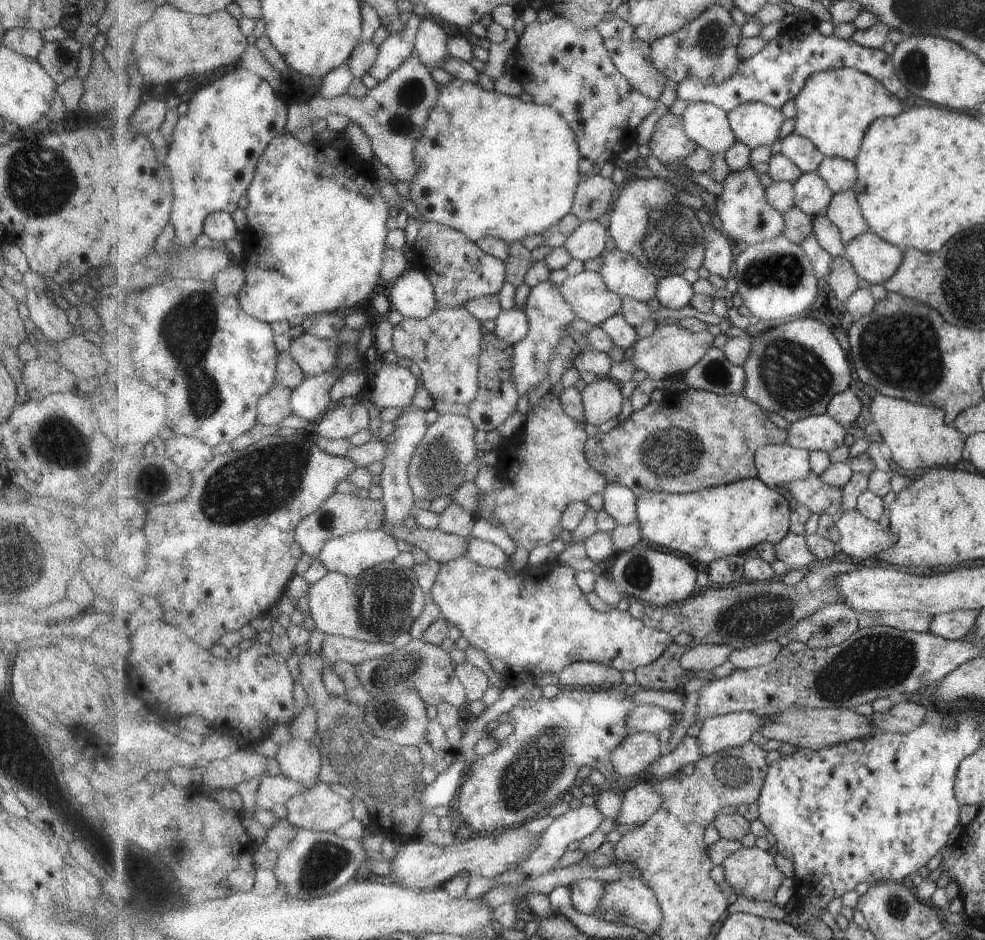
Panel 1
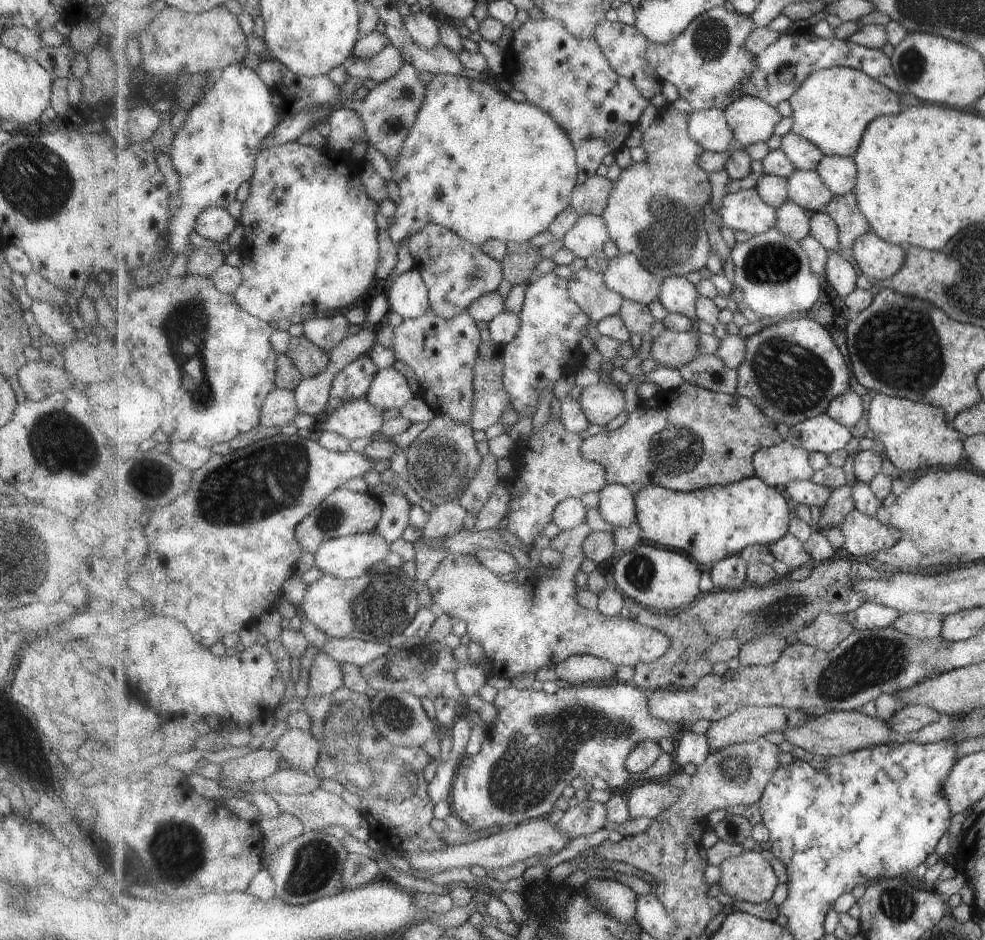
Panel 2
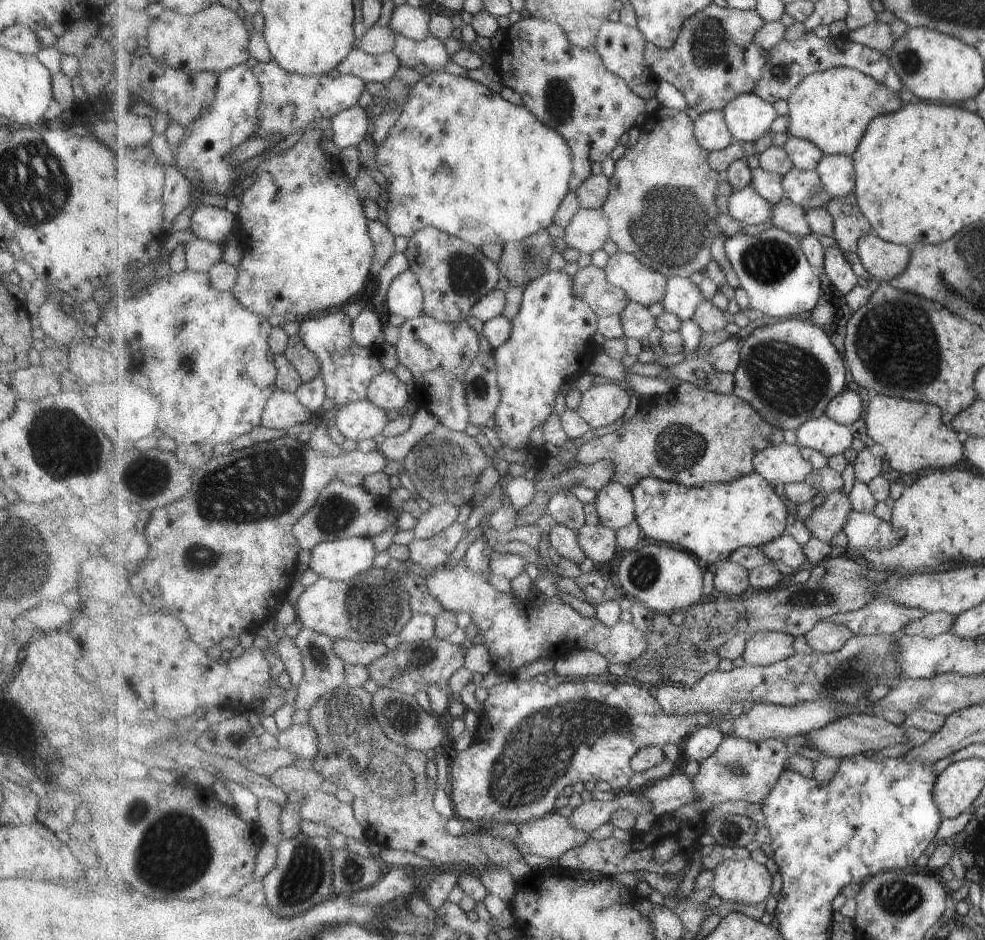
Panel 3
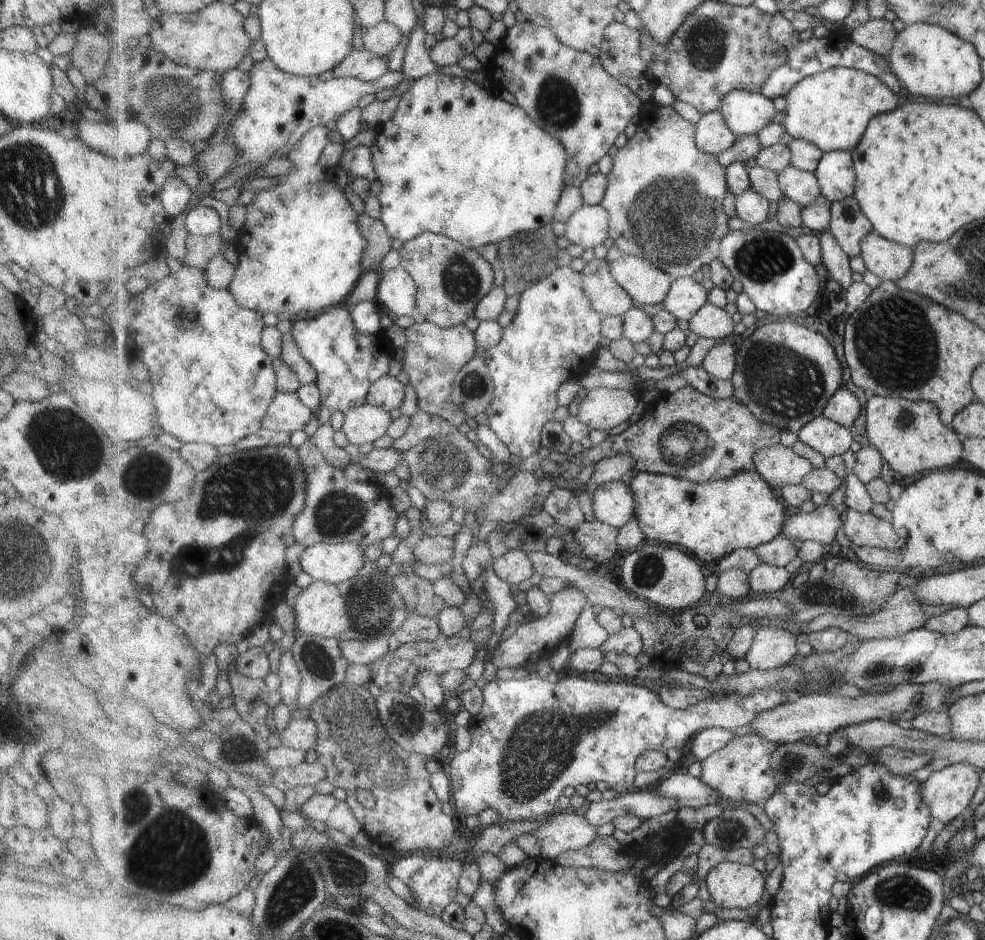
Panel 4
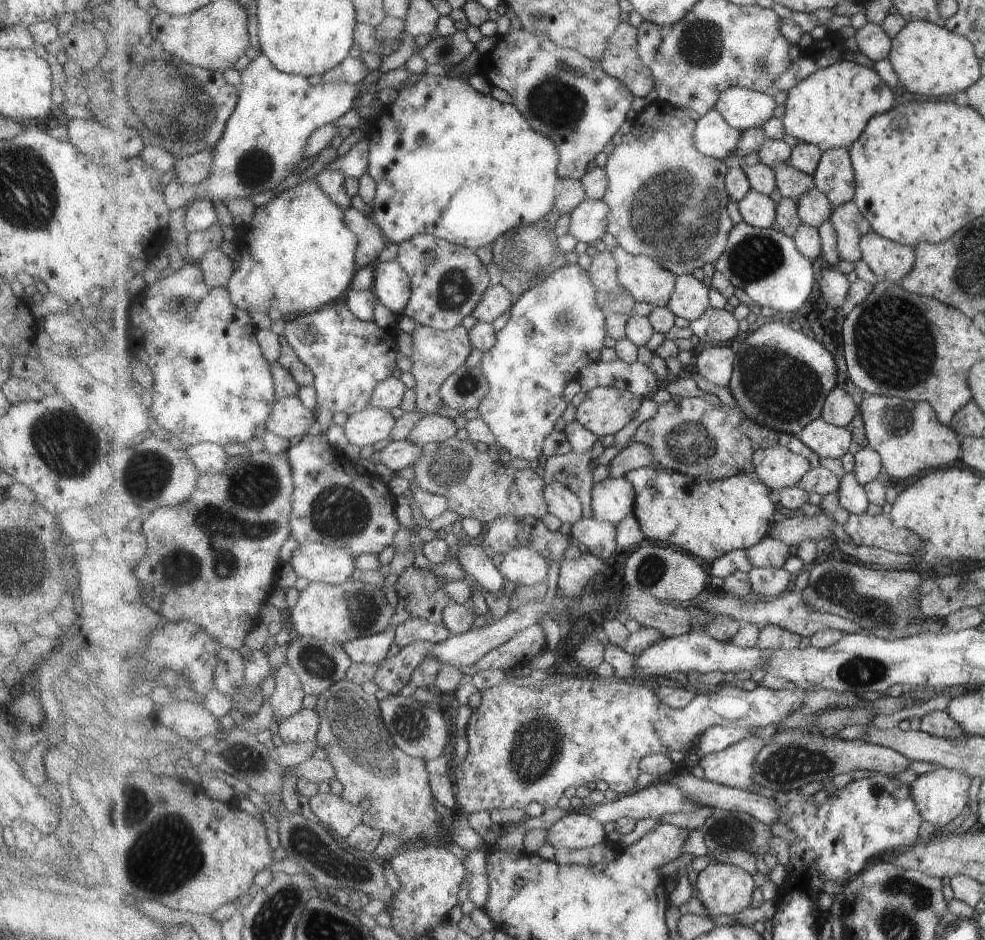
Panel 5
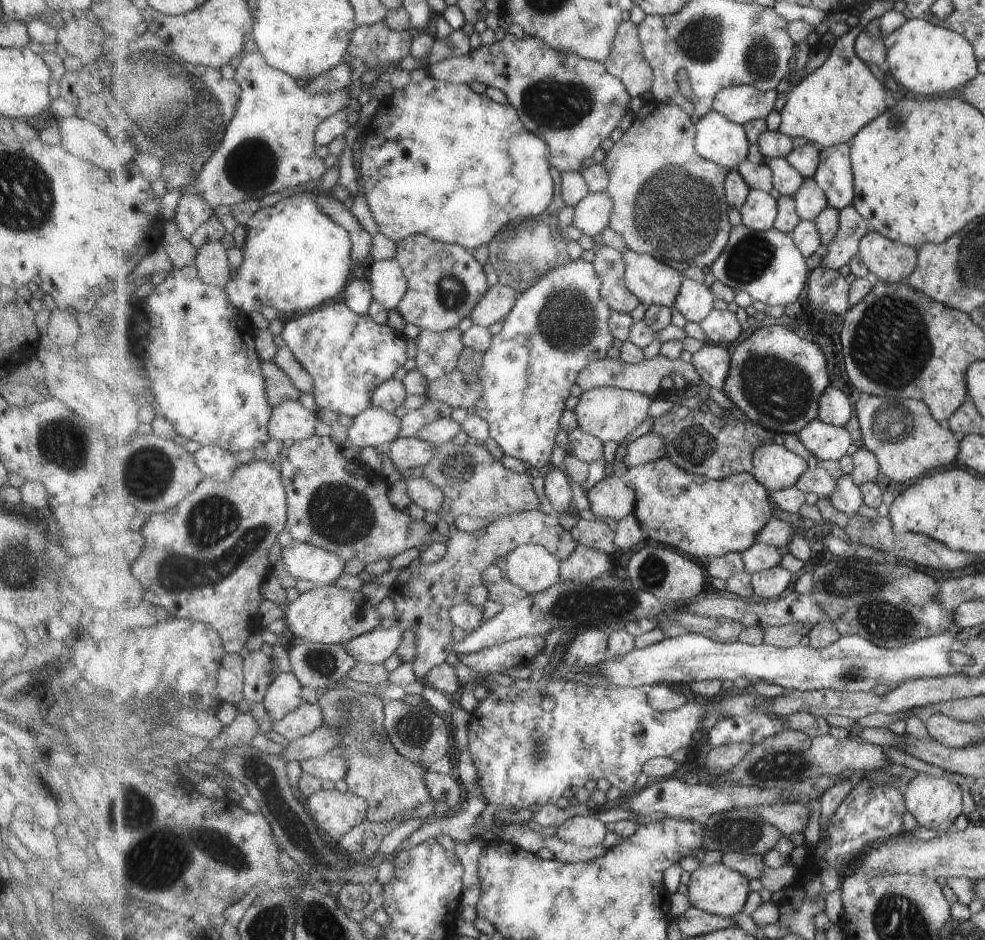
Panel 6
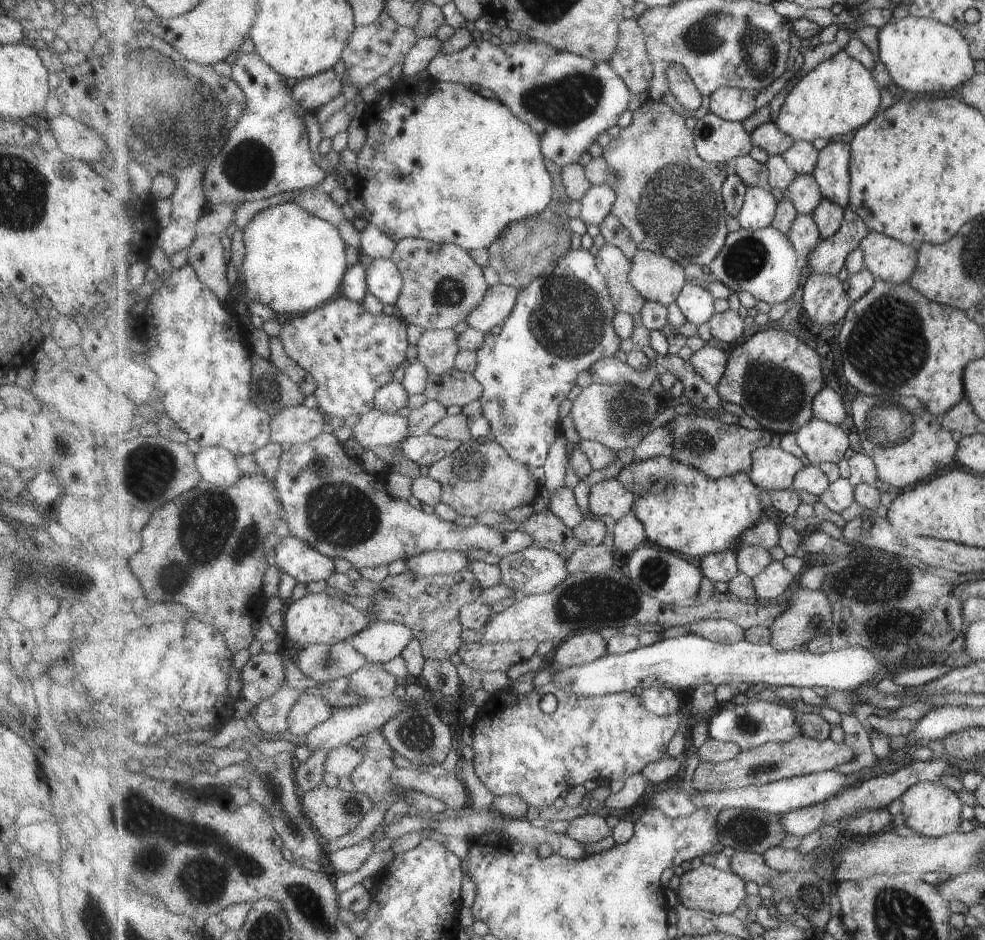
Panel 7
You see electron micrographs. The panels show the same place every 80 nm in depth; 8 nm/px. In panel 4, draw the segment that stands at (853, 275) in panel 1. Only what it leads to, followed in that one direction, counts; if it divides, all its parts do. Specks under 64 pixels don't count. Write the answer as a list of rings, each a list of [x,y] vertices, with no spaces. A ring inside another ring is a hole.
[[[825,232],[820,236],[823,263],[831,278],[845,290],[853,286],[853,271],[851,271],[851,258],[845,253],[837,238],[831,232]]]

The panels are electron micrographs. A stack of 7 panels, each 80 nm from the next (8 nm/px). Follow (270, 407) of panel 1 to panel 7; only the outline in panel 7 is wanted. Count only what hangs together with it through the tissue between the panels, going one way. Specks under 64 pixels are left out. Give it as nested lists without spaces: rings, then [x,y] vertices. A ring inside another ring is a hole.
[[[287,406],[271,422],[271,441],[280,444],[306,444],[325,432],[327,416],[307,406]]]

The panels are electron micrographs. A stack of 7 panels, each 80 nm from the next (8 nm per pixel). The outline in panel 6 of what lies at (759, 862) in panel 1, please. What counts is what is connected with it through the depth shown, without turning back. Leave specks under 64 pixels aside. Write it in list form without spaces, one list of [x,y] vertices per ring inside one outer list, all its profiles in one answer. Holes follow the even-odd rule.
[[[714,864],[710,866],[701,865],[690,875],[688,887],[688,902],[692,907],[701,911],[722,915],[725,917],[734,917],[736,913],[742,913],[743,906],[749,896],[749,879],[742,873],[728,868],[725,864]]]

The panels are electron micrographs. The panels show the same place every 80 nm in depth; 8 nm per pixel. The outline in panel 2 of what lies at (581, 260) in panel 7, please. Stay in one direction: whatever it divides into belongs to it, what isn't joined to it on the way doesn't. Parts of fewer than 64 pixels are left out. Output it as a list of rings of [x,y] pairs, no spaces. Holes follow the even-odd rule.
[[[552,271],[528,285],[525,304],[518,316],[522,325],[519,336],[503,349],[503,383],[511,394],[512,408],[523,420],[537,412],[545,390],[554,388],[559,378],[584,366],[586,356],[581,350],[581,340],[597,323],[571,299],[569,279]]]

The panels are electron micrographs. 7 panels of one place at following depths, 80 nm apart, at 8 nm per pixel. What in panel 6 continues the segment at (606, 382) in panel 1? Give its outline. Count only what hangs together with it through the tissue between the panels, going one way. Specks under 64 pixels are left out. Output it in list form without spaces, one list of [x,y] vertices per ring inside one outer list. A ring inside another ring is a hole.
[[[596,387],[583,392],[579,397],[580,401],[574,408],[579,428],[603,443],[619,443],[633,434],[649,418],[649,404],[654,399],[641,392],[616,387]]]

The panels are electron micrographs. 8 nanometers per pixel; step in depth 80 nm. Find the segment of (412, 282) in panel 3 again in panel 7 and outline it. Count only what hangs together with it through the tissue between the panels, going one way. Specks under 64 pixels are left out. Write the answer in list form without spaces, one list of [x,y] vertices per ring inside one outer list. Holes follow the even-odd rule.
[[[392,259],[366,260],[367,285],[383,305],[390,304],[394,308],[403,292],[403,274]]]

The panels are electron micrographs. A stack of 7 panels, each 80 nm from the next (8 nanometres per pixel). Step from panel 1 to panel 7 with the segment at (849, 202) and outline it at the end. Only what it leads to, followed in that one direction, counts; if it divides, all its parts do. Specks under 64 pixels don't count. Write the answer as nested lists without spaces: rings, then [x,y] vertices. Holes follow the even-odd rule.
[[[845,208],[839,232],[829,239],[823,239],[811,256],[804,259],[808,262],[810,274],[837,276],[847,266],[847,254],[857,250],[870,232],[867,222],[853,208]]]

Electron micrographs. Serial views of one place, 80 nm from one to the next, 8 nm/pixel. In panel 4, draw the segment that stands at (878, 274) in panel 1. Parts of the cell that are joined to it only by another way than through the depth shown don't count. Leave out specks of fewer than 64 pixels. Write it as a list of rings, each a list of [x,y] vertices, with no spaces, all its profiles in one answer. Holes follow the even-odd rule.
[[[876,231],[861,240],[866,269],[882,281],[897,283],[909,274],[914,264],[914,248],[882,238]]]

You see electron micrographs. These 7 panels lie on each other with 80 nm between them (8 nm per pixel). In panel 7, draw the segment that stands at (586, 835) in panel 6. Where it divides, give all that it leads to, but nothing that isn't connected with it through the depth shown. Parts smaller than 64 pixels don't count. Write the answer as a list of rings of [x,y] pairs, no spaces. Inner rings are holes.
[[[600,809],[571,820],[567,834],[576,842],[585,845],[609,838],[612,836],[612,829],[609,828]]]

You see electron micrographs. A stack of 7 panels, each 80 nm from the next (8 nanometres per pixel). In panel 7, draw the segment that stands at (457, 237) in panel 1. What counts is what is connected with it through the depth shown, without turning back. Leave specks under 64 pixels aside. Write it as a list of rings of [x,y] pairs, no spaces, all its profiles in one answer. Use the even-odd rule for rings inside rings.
[[[405,238],[396,242],[392,260],[399,266],[405,280],[396,313],[408,324],[419,325],[425,330],[455,329],[483,303],[490,290],[483,268],[475,262],[471,252],[453,244]]]

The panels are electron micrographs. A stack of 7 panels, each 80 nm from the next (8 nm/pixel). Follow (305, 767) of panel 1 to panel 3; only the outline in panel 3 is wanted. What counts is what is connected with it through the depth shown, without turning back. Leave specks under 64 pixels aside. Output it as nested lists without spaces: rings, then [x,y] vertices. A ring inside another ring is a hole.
[[[311,724],[291,725],[278,735],[278,747],[289,750],[297,760],[315,760],[321,751],[321,742]]]

